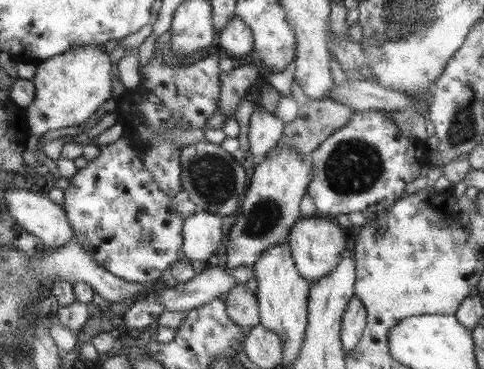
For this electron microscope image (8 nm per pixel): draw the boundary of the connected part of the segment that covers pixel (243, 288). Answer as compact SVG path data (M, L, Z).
M237 284L229 290L225 305L229 312L229 319L233 323L250 329L261 325L261 307L257 294L253 294L247 284Z

